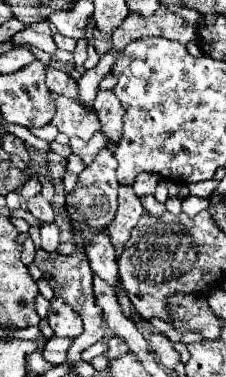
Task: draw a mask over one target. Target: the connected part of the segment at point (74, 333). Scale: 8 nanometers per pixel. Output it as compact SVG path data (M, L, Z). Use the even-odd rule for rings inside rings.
M56 297L50 301L50 311L46 319L56 337L76 339L82 333L82 321L80 317L76 317L76 311L68 309L68 305L64 305L64 301Z

